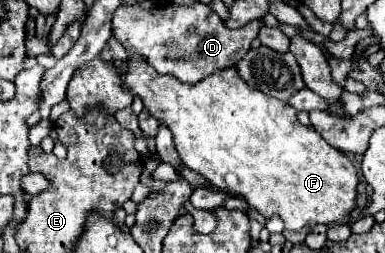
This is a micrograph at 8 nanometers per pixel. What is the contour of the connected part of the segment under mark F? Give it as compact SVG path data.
M143 59L129 61L127 75L121 75L123 87L143 99L145 109L173 131L173 141L181 161L207 177L213 185L225 191L239 193L265 217L281 217L285 229L301 231L309 223L339 225L357 207L359 177L345 153L331 147L313 127L305 127L297 121L297 111L287 103L265 95L263 91L249 87L235 69L215 71L211 77L195 85L187 85L169 75L159 75Z

